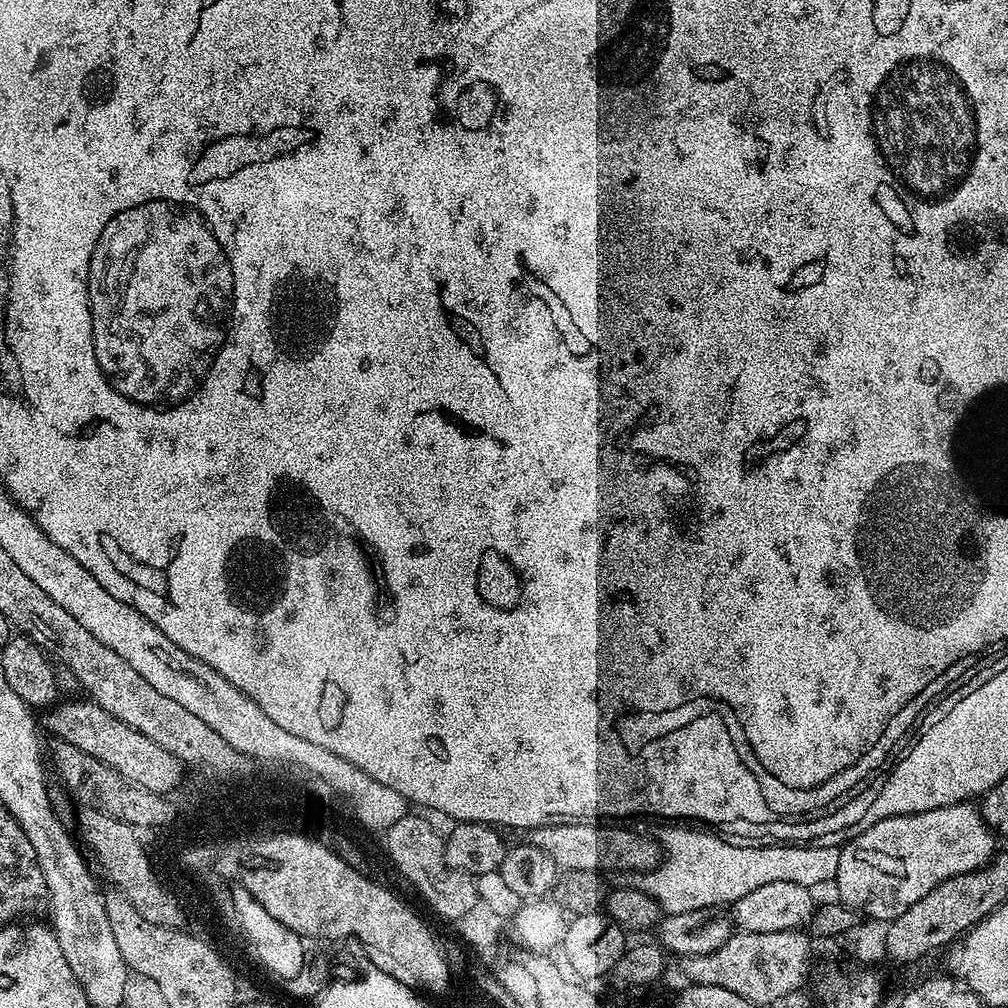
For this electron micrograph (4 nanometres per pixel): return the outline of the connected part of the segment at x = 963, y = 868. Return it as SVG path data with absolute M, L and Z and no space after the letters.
M975 803L951 804L945 808L935 808L925 812L911 812L905 816L891 816L858 834L840 848L838 858L838 874L834 887L839 903L847 908L855 908L869 920L897 920L918 898L926 898L934 886L946 882L946 878L954 878L958 874L966 874L978 870L997 855L997 837L988 823L981 816Z

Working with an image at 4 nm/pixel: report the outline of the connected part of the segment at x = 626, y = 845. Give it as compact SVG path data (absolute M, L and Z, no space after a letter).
M573 822L570 824L544 824L527 833L527 843L538 846L542 854L554 858L557 869L573 872L590 870L608 873L630 870L635 874L649 872L660 865L662 849L655 839L631 832L628 828L596 828L592 822Z

